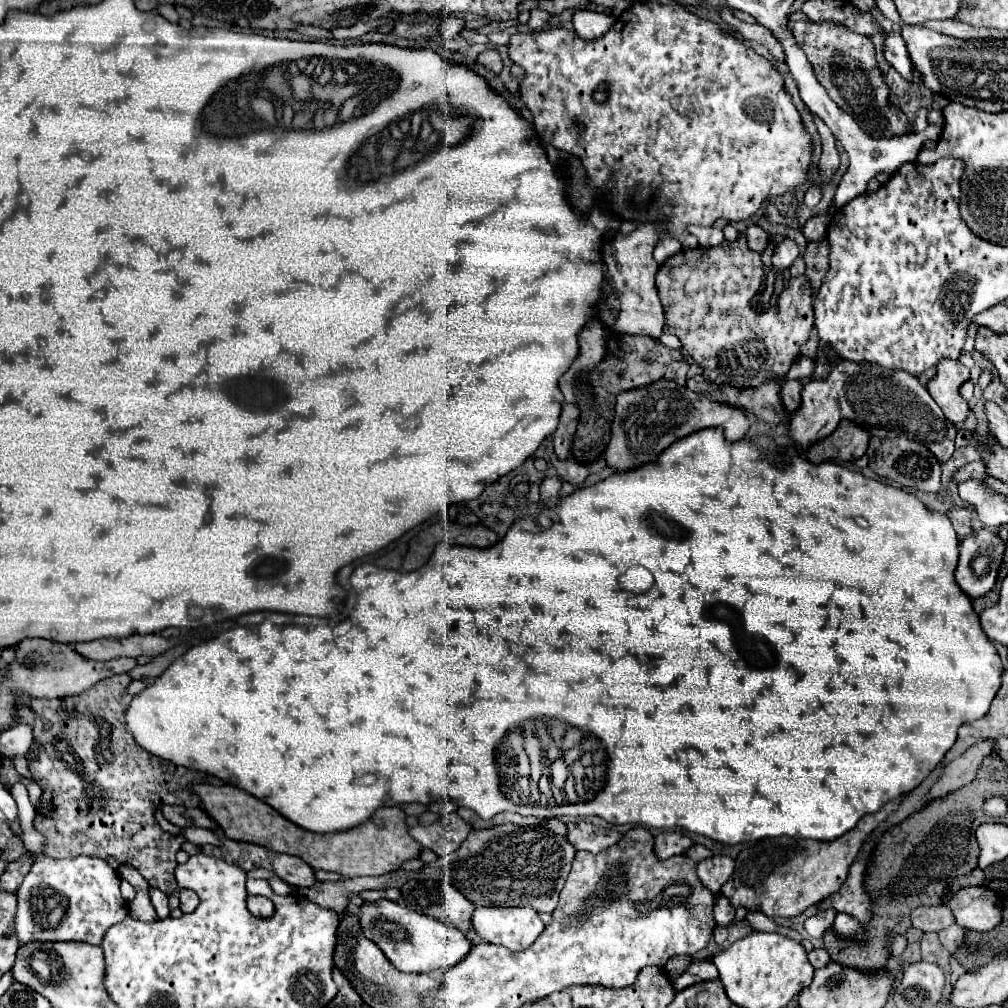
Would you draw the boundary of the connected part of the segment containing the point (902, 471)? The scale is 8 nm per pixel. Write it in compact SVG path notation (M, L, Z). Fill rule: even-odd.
M899 436L895 440L869 440L869 448L867 448L867 456L869 456L869 468L873 472L877 472L879 476L893 480L895 484L907 488L919 488L925 492L937 492L941 486L941 468L939 468L939 460L923 446L917 444L905 436Z

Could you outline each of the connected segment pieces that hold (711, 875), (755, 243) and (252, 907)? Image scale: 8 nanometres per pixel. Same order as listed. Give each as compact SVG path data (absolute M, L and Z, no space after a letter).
M715 854L697 864L697 876L711 892L719 892L721 886L731 878L733 868L735 864L729 856L719 858L719 854Z
M749 226L747 230L745 230L745 234L747 234L747 242L749 242L749 248L753 250L753 252L763 252L765 248L767 248L767 244L769 244L769 234L761 228L761 226Z
M249 896L247 908L255 918L271 918L275 912L273 902L269 898L263 898L263 896Z

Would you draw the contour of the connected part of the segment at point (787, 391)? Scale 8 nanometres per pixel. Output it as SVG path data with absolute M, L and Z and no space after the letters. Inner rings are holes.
M785 380L783 382L781 400L789 412L795 412L801 406L801 390L803 390L803 382L799 382L799 380Z

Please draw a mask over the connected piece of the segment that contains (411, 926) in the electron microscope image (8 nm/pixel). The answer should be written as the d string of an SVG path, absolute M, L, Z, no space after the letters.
M377 900L361 906L359 918L363 932L369 936L369 940L373 940L389 958L389 962L401 972L427 974L441 968L451 968L465 960L473 946L471 940L455 926L449 926L435 918L427 918L391 900Z

